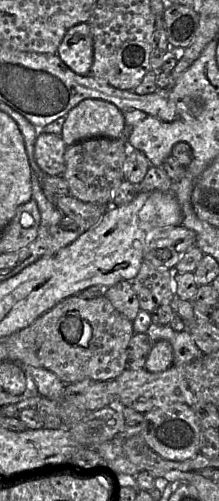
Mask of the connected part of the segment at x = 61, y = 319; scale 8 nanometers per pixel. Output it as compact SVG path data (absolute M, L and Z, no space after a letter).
M72 295L41 315L31 325L35 331L40 367L54 372L64 383L84 379L115 380L128 367L128 346L134 335L133 321L117 311L104 295L94 299Z

